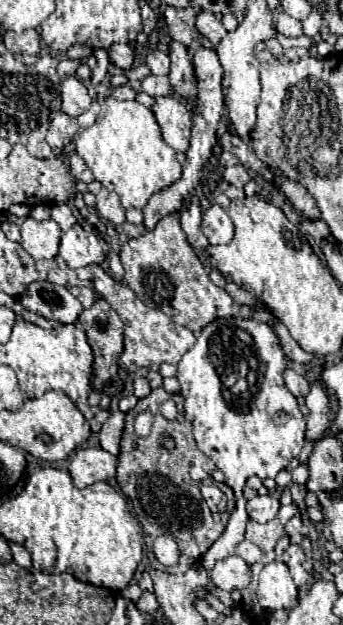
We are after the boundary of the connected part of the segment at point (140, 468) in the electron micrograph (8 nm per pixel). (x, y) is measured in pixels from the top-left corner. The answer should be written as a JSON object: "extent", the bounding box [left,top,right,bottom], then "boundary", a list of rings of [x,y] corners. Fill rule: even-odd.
{"extent":[117,388,235,570],"boundary":[[[157,388],[147,398],[139,400],[131,412],[127,412],[127,420],[125,420],[125,428],[123,428],[123,436],[121,436],[121,452],[117,454],[117,484],[119,484],[121,492],[131,500],[133,512],[145,530],[145,542],[149,546],[159,534],[171,532],[171,536],[175,538],[175,542],[181,550],[181,560],[179,560],[181,570],[187,570],[189,566],[193,566],[201,560],[201,556],[209,550],[209,546],[223,534],[227,520],[229,520],[231,512],[235,510],[235,496],[233,496],[233,490],[227,486],[221,488],[229,498],[227,512],[221,516],[215,516],[209,510],[209,506],[201,498],[199,482],[195,482],[189,476],[189,460],[193,460],[193,456],[195,456],[195,440],[191,434],[191,422],[183,416],[181,394],[169,394],[163,388]],[[169,398],[177,404],[177,410],[179,410],[179,416],[173,422],[165,420],[159,412],[161,402],[165,402]],[[141,410],[151,410],[155,414],[153,430],[145,438],[137,438],[133,432],[135,416],[141,414]],[[161,434],[169,434],[175,438],[177,444],[175,444],[173,452],[167,452],[165,448],[161,448],[157,444]]]}

